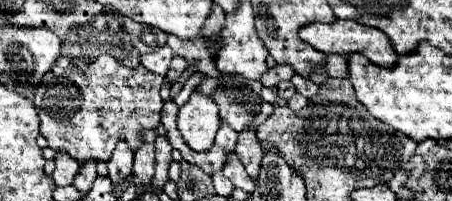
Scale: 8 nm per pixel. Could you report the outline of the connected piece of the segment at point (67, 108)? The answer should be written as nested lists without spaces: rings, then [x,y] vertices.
[[[107,53],[89,64],[88,70],[73,65],[67,70],[74,71],[72,83],[66,79],[50,87],[40,85],[34,95],[40,117],[40,135],[46,137],[50,149],[68,153],[80,165],[86,161],[110,161],[120,139],[136,153],[142,145],[142,133],[160,125],[162,75],[142,69],[142,65],[136,71],[128,69]]]

